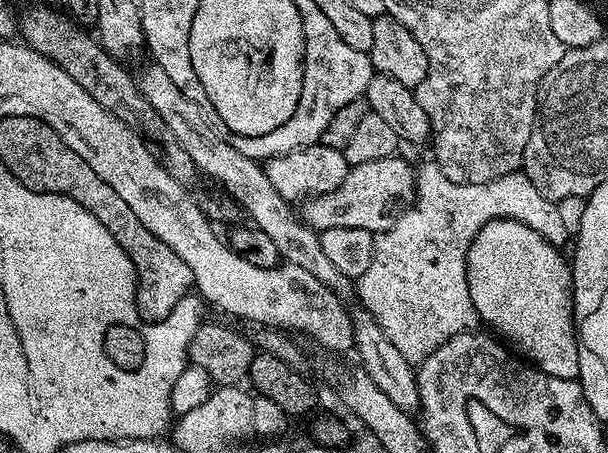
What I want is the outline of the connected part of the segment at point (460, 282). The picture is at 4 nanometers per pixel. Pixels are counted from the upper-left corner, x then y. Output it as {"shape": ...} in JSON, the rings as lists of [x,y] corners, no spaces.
{"shape":[[[427,159],[422,166],[417,166],[414,178],[414,204],[391,229],[377,234],[372,263],[364,275],[356,278],[356,297],[362,300],[361,308],[376,319],[380,331],[388,335],[396,351],[400,351],[400,355],[411,363],[421,363],[425,357],[432,355],[432,351],[436,351],[436,347],[448,343],[448,339],[479,328],[478,312],[472,303],[472,295],[468,295],[466,260],[472,239],[480,235],[485,225],[507,217],[532,227],[532,231],[544,235],[548,243],[559,247],[565,246],[565,241],[569,242],[572,235],[564,228],[557,204],[544,199],[544,195],[536,191],[532,179],[521,171],[504,175],[492,183],[452,183],[437,161]]]}

